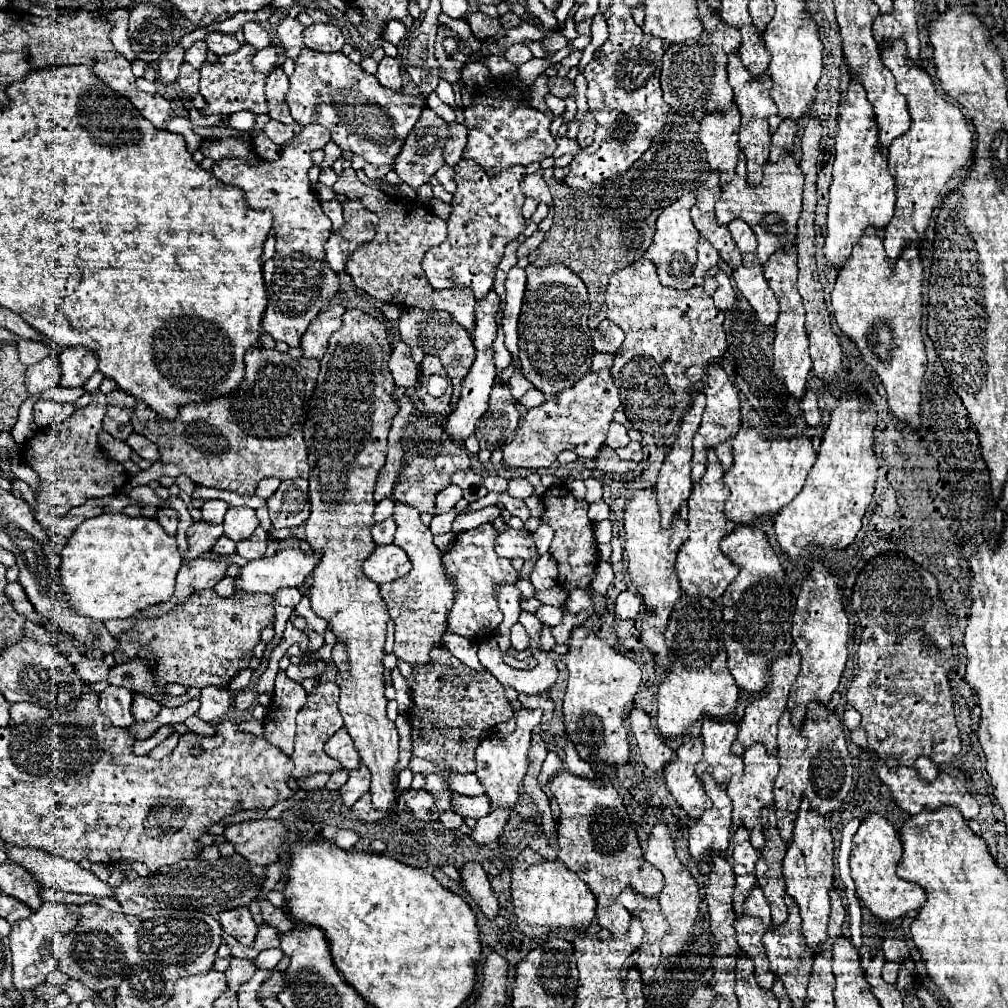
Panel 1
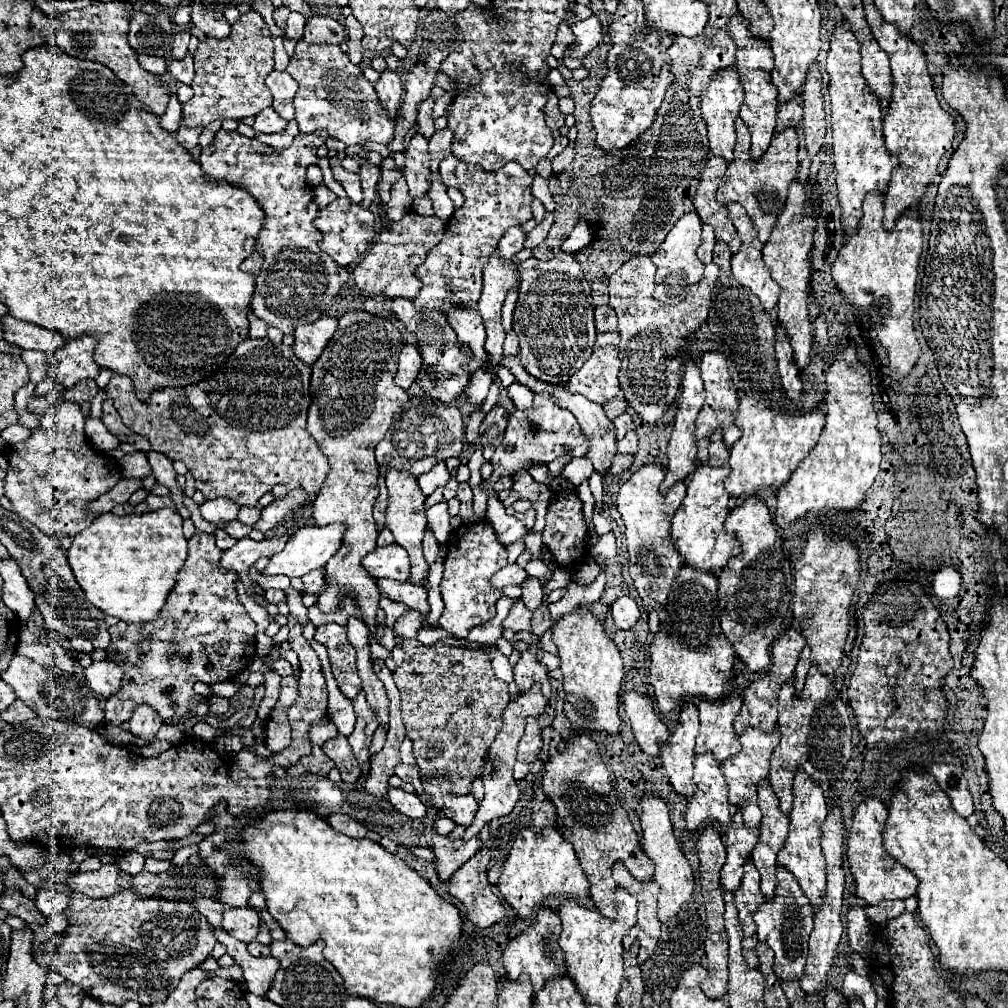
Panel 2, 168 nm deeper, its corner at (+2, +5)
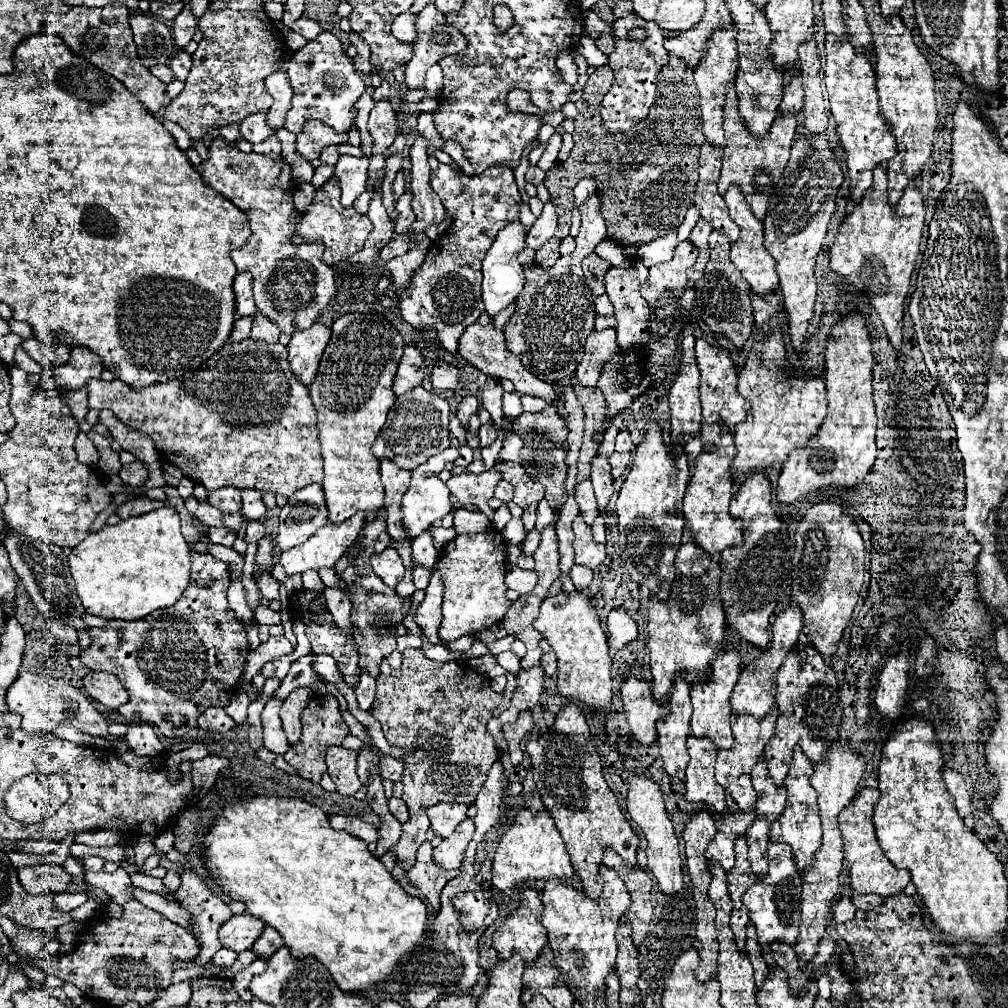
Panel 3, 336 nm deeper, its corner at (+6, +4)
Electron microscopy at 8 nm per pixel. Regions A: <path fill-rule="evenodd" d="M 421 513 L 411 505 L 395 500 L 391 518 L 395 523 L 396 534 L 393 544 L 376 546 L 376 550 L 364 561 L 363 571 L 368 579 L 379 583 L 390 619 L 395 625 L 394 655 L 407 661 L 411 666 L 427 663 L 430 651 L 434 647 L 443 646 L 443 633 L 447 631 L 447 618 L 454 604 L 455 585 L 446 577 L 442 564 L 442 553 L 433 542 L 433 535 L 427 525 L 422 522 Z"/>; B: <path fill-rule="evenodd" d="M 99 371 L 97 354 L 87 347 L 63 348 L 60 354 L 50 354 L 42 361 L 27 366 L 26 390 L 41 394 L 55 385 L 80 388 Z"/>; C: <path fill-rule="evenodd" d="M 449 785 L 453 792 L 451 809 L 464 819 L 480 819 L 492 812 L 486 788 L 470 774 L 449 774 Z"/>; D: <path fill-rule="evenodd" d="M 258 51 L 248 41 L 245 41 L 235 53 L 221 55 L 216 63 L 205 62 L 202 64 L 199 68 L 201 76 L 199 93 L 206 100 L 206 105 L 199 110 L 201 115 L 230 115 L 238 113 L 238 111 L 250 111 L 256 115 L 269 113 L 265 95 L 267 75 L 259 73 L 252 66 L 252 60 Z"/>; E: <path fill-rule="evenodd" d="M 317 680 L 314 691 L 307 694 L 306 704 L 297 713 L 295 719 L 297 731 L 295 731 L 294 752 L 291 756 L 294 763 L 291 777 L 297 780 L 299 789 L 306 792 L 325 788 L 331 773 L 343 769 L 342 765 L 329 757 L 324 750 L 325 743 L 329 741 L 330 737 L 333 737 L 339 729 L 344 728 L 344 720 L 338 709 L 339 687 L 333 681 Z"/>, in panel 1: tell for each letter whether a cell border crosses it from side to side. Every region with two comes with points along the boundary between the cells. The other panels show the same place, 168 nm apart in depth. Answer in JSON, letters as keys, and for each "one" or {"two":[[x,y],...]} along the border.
{"A":{"two":[[393,544],[407,555],[411,568],[396,580],[379,585]]},"B":{"two":[[59,354],[60,369],[59,383]]},"C":{"two":[[453,793],[472,796],[485,794]]},"D":"one","E":{"two":[[330,774],[327,771],[313,772],[297,780]]}}

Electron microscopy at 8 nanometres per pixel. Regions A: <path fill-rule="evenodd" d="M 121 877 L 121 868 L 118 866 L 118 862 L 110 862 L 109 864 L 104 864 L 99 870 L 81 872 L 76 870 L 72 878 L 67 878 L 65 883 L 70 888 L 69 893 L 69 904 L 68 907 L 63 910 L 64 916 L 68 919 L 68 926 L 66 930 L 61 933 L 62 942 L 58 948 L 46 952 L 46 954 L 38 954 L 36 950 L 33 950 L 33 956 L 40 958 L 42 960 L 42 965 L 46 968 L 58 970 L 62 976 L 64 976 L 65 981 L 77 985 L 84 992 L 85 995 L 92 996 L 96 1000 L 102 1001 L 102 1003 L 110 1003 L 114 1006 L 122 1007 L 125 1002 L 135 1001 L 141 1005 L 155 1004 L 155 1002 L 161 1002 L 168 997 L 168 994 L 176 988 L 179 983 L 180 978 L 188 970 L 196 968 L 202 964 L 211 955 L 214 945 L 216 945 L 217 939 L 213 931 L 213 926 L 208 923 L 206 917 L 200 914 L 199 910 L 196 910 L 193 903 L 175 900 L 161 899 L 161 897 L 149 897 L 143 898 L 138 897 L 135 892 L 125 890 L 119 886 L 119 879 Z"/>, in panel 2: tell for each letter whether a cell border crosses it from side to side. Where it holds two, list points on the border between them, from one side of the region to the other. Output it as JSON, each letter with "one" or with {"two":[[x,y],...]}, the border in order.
{"A":{"two":[[125,890],[117,891],[110,897],[104,898],[92,897],[79,891],[70,891]]}}

